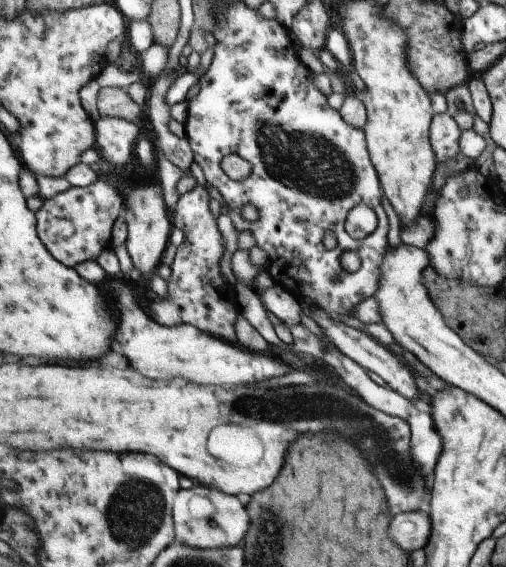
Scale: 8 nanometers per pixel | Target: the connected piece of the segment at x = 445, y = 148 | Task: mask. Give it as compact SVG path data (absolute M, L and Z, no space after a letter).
M449 112L435 113L432 120L432 145L437 153L437 164L459 156L462 130Z

